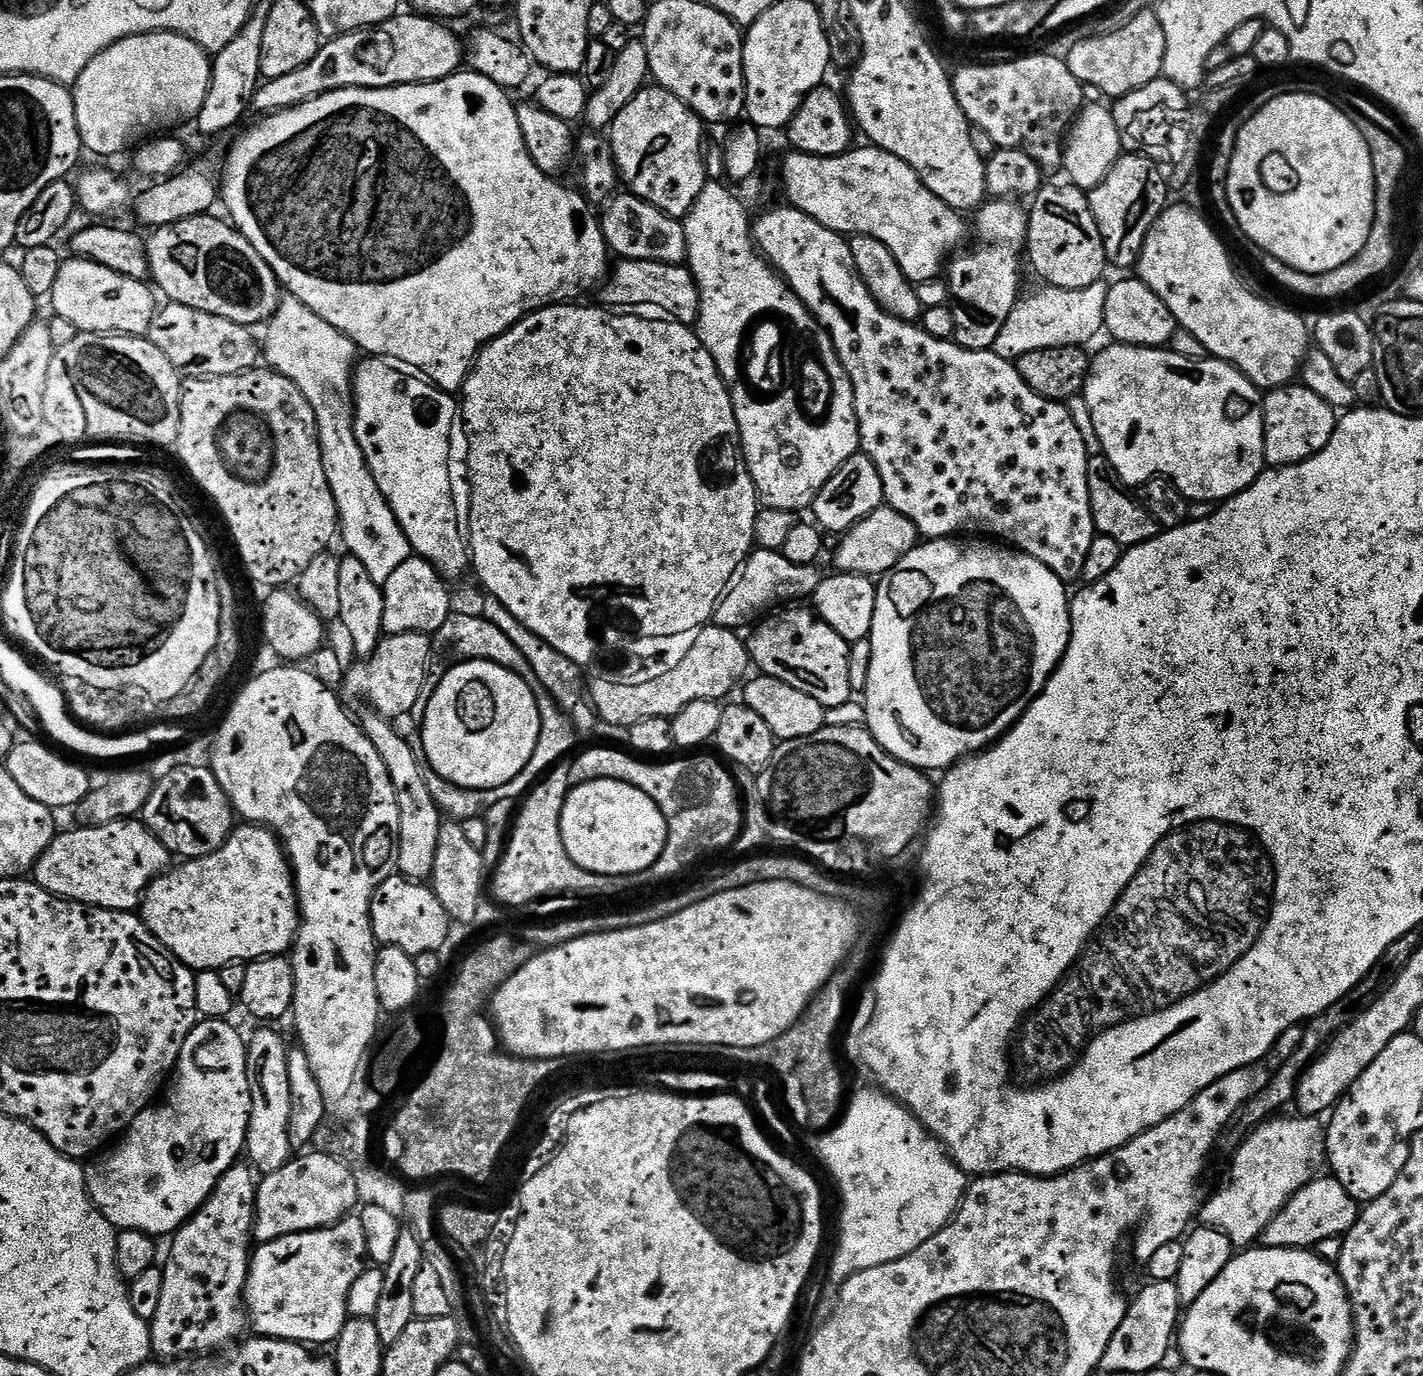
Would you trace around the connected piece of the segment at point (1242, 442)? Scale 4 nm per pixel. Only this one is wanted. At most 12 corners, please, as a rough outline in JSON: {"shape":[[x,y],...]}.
{"shape":[[1109,343],[1082,402],[1125,486],[1223,502],[1265,471],[1234,365]]}

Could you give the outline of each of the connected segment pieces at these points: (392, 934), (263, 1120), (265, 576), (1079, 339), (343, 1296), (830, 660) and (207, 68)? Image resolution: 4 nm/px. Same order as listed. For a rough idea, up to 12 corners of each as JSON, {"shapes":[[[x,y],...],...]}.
{"shapes":[[[393,874],[372,899],[377,945],[440,952],[450,921],[427,883]],[[264,1026],[247,1041],[246,1156],[282,1170],[290,1146],[289,1045]],[[183,381],[174,451],[248,576],[280,590],[338,536],[302,390]],[[1108,284],[1023,297],[992,349],[1007,360],[1087,343]],[[359,1215],[255,1249],[253,1329],[340,1339],[368,1251]],[[811,607],[751,629],[751,663],[825,710],[854,696],[850,645]],[[177,32],[114,42],[71,89],[116,156],[195,121],[212,60]]]}

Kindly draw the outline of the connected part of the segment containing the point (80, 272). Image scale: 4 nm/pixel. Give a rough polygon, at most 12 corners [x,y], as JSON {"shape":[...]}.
{"shape":[[68,258],[51,311],[77,333],[144,336],[145,281]]}

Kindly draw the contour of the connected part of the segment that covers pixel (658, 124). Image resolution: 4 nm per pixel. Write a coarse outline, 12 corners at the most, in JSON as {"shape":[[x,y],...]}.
{"shape":[[646,86],[612,121],[627,191],[683,218],[702,194],[706,125]]}

